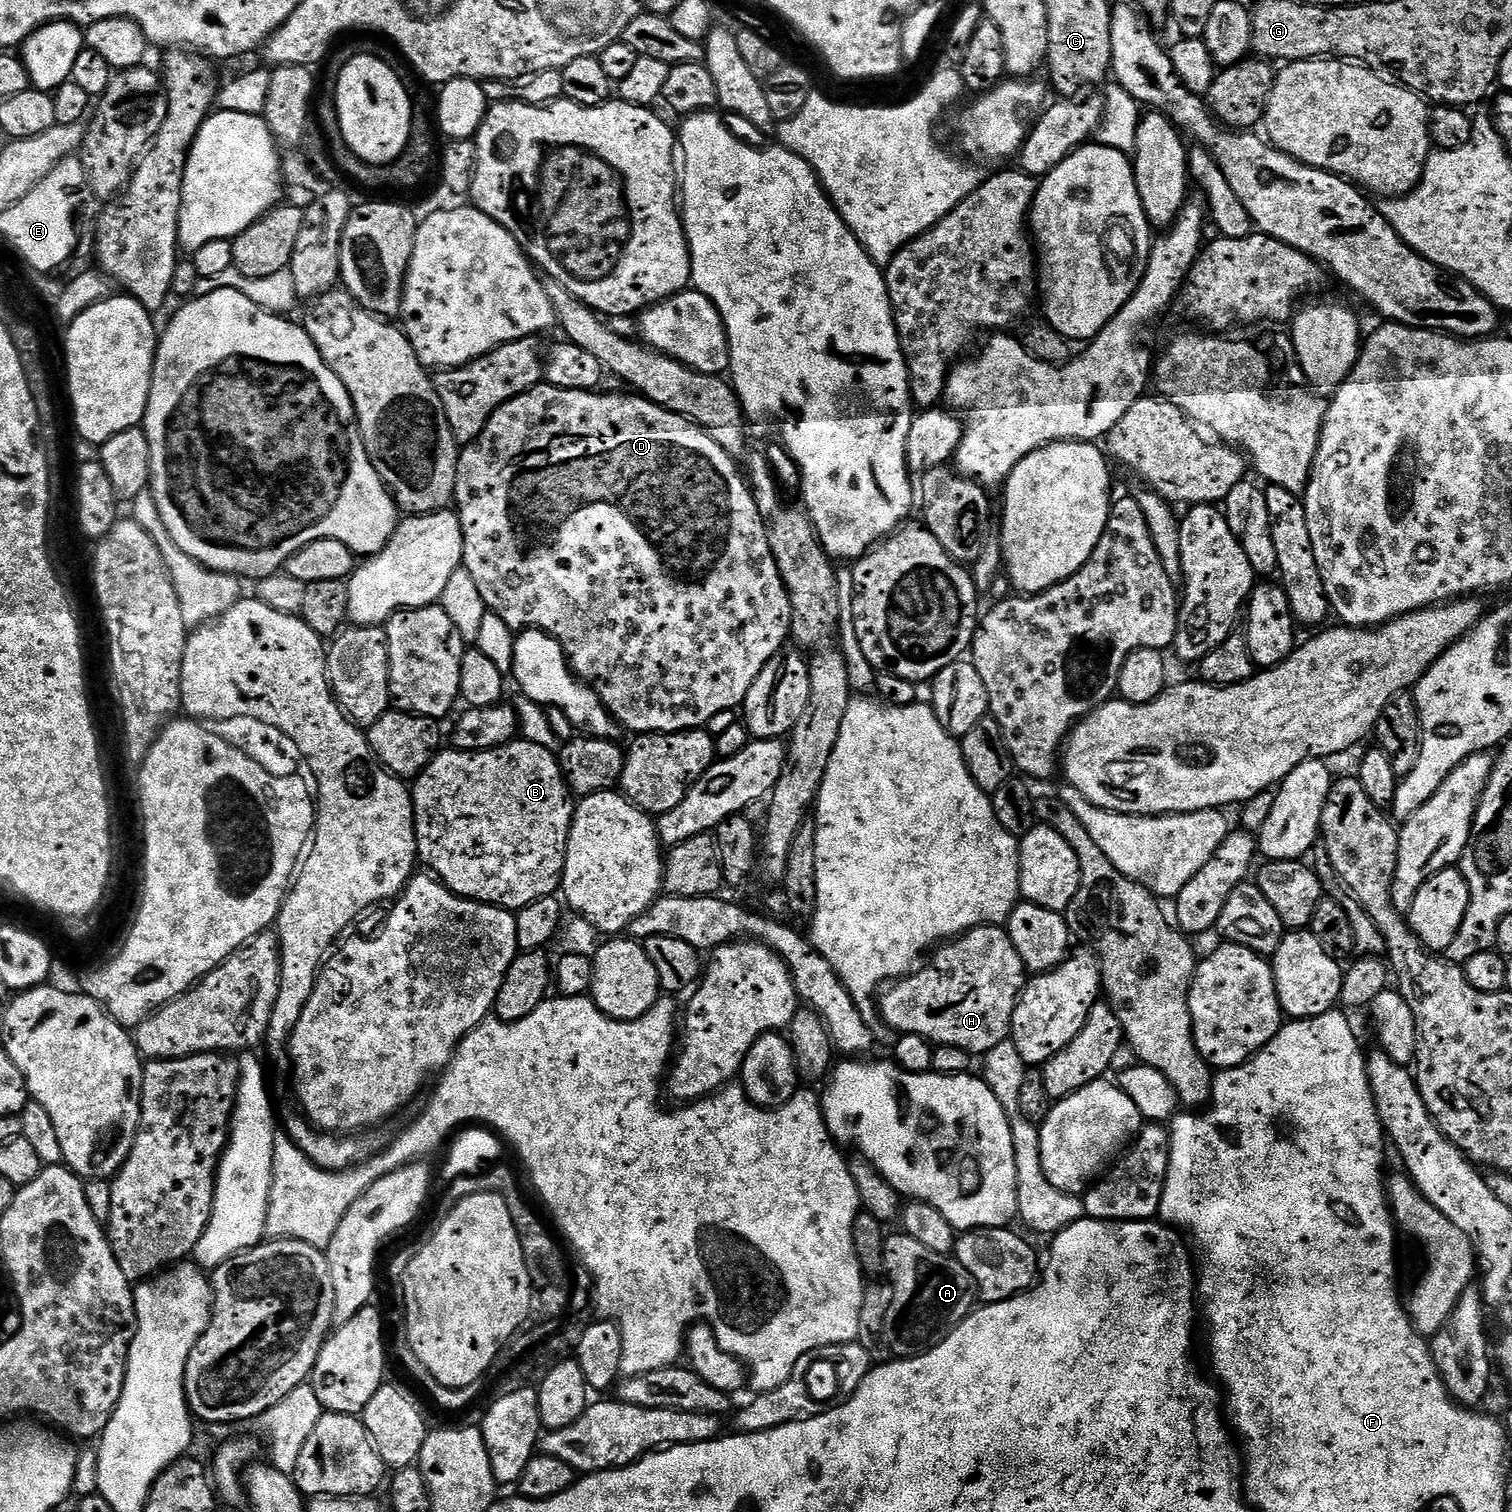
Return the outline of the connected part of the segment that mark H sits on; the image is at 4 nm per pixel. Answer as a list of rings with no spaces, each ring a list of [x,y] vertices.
[[[1000,926],[971,928],[963,936],[941,943],[931,956],[928,965],[895,981],[879,997],[880,1019],[893,1033],[921,1036],[933,1046],[958,1046],[973,1054],[994,1050],[1009,1039],[1026,969],[1007,931]]]

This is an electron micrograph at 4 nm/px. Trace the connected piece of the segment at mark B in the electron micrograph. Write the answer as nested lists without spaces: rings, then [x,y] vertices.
[[[523,738],[512,740],[509,744],[503,744],[500,748],[492,748],[489,752],[441,750],[420,771],[420,775],[415,777],[410,791],[412,805],[414,806],[414,818],[416,819],[416,855],[419,863],[421,865],[425,864],[428,867],[425,869],[435,876],[440,883],[445,884],[454,895],[467,900],[477,900],[480,904],[492,904],[495,908],[519,910],[538,898],[553,895],[560,888],[560,878],[564,875],[568,835],[572,829],[574,797],[568,791],[568,784],[565,782],[560,769],[557,753],[546,750],[542,746],[534,746],[534,742]]]

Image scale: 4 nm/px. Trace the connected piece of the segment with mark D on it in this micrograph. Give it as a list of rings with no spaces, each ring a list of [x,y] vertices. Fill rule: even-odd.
[[[541,382],[541,383],[539,383],[539,384],[537,384],[537,385],[536,385],[536,387],[535,387],[535,388],[531,388],[531,389],[530,389],[530,390],[526,390],[526,391],[525,391],[525,392],[523,392],[523,393],[522,393],[522,394],[518,394],[518,398],[510,398],[510,402],[506,402],[506,403],[505,403],[505,404],[504,404],[504,405],[503,405],[503,406],[502,406],[502,407],[501,407],[501,408],[499,408],[499,409],[498,409],[498,410],[494,410],[494,414],[493,414],[493,415],[492,415],[492,417],[491,417],[491,418],[489,418],[489,420],[488,420],[488,421],[487,421],[487,422],[486,422],[486,426],[485,426],[485,427],[484,427],[484,429],[483,429],[483,430],[482,430],[482,434],[478,434],[478,438],[477,438],[477,439],[476,439],[476,440],[475,440],[475,441],[474,441],[474,442],[473,442],[473,443],[472,443],[472,444],[465,444],[465,445],[463,445],[463,448],[462,448],[462,451],[461,451],[461,453],[460,453],[460,461],[459,461],[459,462],[458,462],[458,474],[457,474],[457,475],[456,475],[456,495],[455,495],[455,497],[454,497],[454,511],[455,511],[455,513],[456,513],[456,515],[457,515],[457,516],[459,516],[459,517],[460,517],[460,525],[461,525],[461,526],[462,526],[462,538],[463,538],[463,539],[464,539],[464,563],[463,563],[463,565],[462,565],[462,566],[463,566],[463,567],[464,567],[464,568],[465,568],[465,569],[466,569],[466,571],[467,571],[467,572],[468,572],[468,573],[469,573],[469,574],[470,574],[470,578],[474,578],[474,582],[478,582],[478,594],[482,594],[482,602],[483,602],[483,603],[484,603],[484,607],[485,607],[485,609],[487,609],[487,611],[490,611],[490,612],[492,612],[492,613],[494,613],[494,615],[498,615],[498,616],[499,616],[499,617],[500,617],[500,618],[502,618],[502,621],[503,621],[503,622],[506,622],[506,623],[508,623],[508,624],[509,624],[509,626],[510,626],[510,627],[511,627],[511,628],[512,628],[512,629],[513,629],[513,630],[527,630],[527,629],[530,629],[530,628],[536,628],[536,629],[538,629],[538,630],[539,630],[539,632],[545,632],[545,634],[546,634],[546,635],[547,635],[547,636],[553,636],[553,638],[555,638],[555,640],[557,640],[557,642],[558,642],[558,643],[560,643],[560,645],[561,645],[561,646],[562,646],[562,650],[563,650],[563,651],[564,651],[564,654],[565,654],[565,656],[567,656],[567,657],[568,657],[568,666],[569,666],[569,668],[571,668],[571,669],[572,669],[572,671],[573,671],[573,672],[575,672],[575,673],[576,673],[576,675],[577,675],[577,676],[579,676],[579,677],[580,677],[580,679],[581,679],[581,680],[583,680],[583,681],[584,681],[584,683],[585,683],[585,684],[587,684],[587,685],[589,685],[589,686],[591,686],[591,687],[592,687],[592,689],[593,689],[593,690],[594,690],[594,691],[596,691],[596,693],[598,693],[598,694],[599,694],[599,695],[600,695],[600,700],[601,700],[601,702],[603,702],[603,703],[604,703],[604,704],[605,704],[605,705],[606,705],[606,706],[607,706],[607,708],[608,708],[608,712],[609,712],[609,713],[610,713],[610,714],[611,714],[611,715],[612,715],[612,717],[614,717],[614,718],[615,718],[615,720],[616,720],[616,722],[617,722],[617,725],[619,725],[619,727],[620,727],[620,728],[621,728],[621,729],[624,729],[624,728],[629,728],[629,730],[630,730],[630,731],[632,731],[632,734],[671,734],[671,733],[673,733],[673,732],[690,732],[690,731],[693,731],[693,730],[700,730],[700,729],[703,729],[703,728],[704,728],[704,727],[705,727],[705,726],[706,726],[706,725],[707,725],[707,724],[708,724],[708,723],[709,723],[709,722],[710,722],[710,718],[714,718],[714,714],[722,714],[722,710],[736,710],[736,709],[739,709],[739,708],[740,708],[740,707],[741,707],[741,705],[743,705],[743,703],[744,703],[744,699],[745,699],[745,698],[746,698],[746,694],[747,694],[747,693],[748,693],[748,691],[749,691],[749,690],[750,690],[750,686],[754,686],[754,678],[758,678],[758,674],[762,674],[762,670],[763,670],[763,669],[764,669],[764,667],[765,667],[765,666],[766,666],[766,662],[770,662],[770,658],[774,658],[774,657],[775,657],[775,656],[776,656],[776,655],[777,655],[777,654],[779,654],[779,653],[780,653],[780,652],[781,652],[781,650],[782,650],[782,649],[783,649],[783,648],[784,648],[784,647],[785,647],[785,645],[787,645],[787,644],[784,644],[784,643],[786,643],[786,642],[787,642],[787,643],[789,643],[789,640],[790,640],[790,637],[791,637],[791,634],[792,634],[792,607],[791,607],[791,606],[790,606],[790,594],[789,594],[789,593],[788,593],[788,591],[787,591],[787,590],[786,590],[786,586],[785,586],[785,585],[784,585],[784,582],[783,582],[783,580],[782,580],[782,574],[781,574],[781,573],[780,573],[780,571],[779,571],[779,570],[778,570],[778,562],[774,562],[774,554],[773,554],[773,553],[772,553],[772,551],[771,551],[771,550],[770,550],[770,538],[766,538],[766,526],[765,526],[765,525],[764,525],[764,519],[763,519],[763,518],[762,518],[762,514],[758,514],[758,506],[757,506],[757,505],[756,505],[756,503],[755,503],[755,502],[754,502],[754,498],[753,498],[753,497],[752,497],[752,490],[751,490],[751,488],[749,488],[749,486],[748,486],[748,481],[747,481],[747,479],[746,479],[746,476],[745,476],[745,473],[744,473],[744,472],[743,472],[743,471],[741,471],[741,469],[740,469],[740,472],[739,472],[739,470],[738,470],[738,469],[736,469],[736,464],[737,464],[737,461],[736,461],[736,460],[735,460],[735,459],[734,459],[734,457],[733,457],[733,456],[731,456],[731,455],[730,455],[730,454],[726,454],[726,450],[722,450],[722,446],[720,446],[720,445],[719,445],[719,444],[718,444],[718,442],[714,442],[714,438],[713,438],[713,437],[712,437],[712,435],[711,435],[711,434],[709,434],[709,433],[708,433],[708,432],[706,432],[706,431],[704,431],[704,429],[703,429],[703,428],[699,428],[699,426],[697,426],[697,425],[696,425],[696,424],[693,424],[693,423],[692,423],[692,421],[691,421],[691,420],[688,420],[688,419],[687,419],[687,418],[685,418],[685,417],[684,417],[684,416],[679,416],[679,414],[678,414],[678,413],[676,413],[676,412],[671,412],[671,411],[670,411],[670,410],[666,410],[666,409],[665,409],[665,408],[663,408],[663,407],[662,407],[662,406],[658,406],[658,405],[657,405],[657,404],[651,404],[651,403],[650,403],[650,401],[649,401],[649,400],[646,400],[646,399],[644,399],[644,397],[643,397],[643,396],[641,396],[641,395],[639,395],[639,394],[627,394],[627,395],[628,395],[628,396],[607,396],[607,394],[606,394],[606,393],[604,393],[604,390],[597,390],[597,391],[595,391],[595,392],[583,392],[583,391],[582,391],[582,390],[566,390],[566,389],[565,389],[565,388],[559,388],[559,387],[558,387],[558,386],[554,386],[554,385],[553,385],[553,384],[549,384],[549,383],[547,383],[547,382]]]

